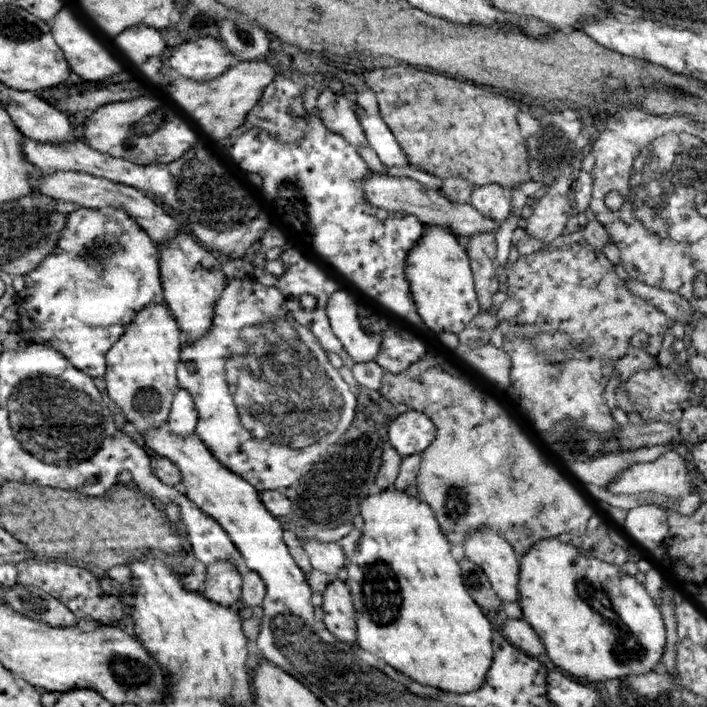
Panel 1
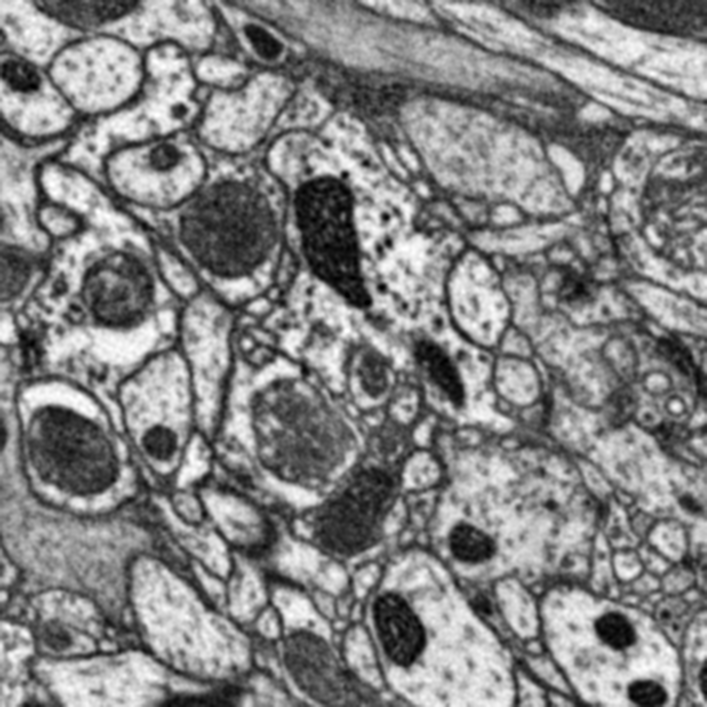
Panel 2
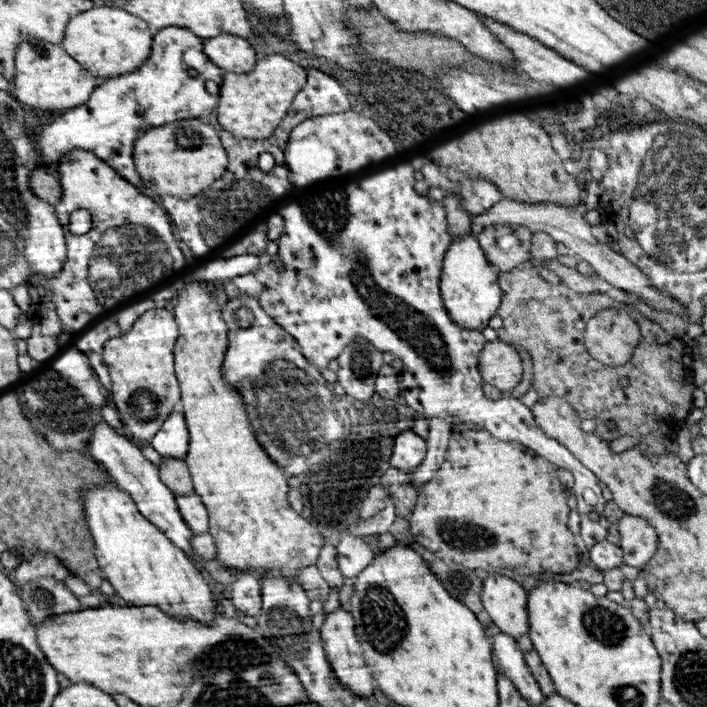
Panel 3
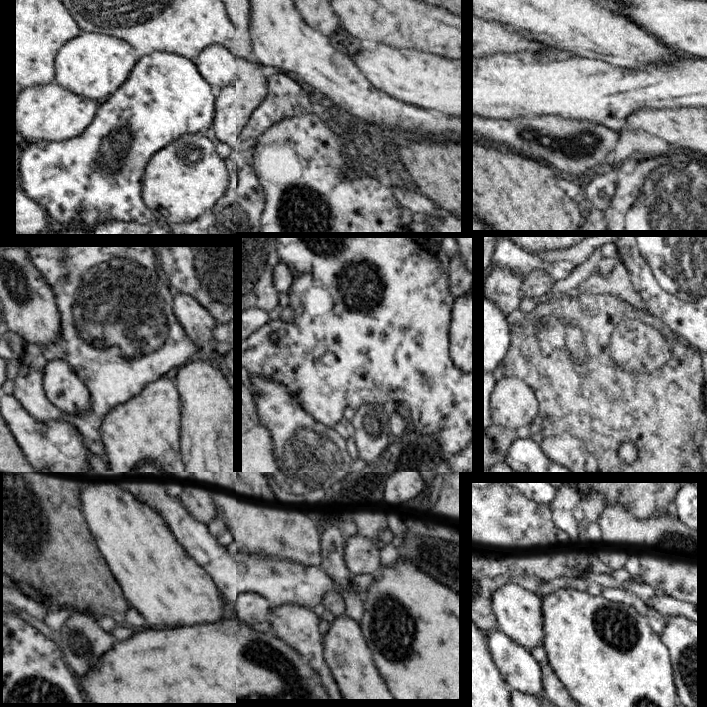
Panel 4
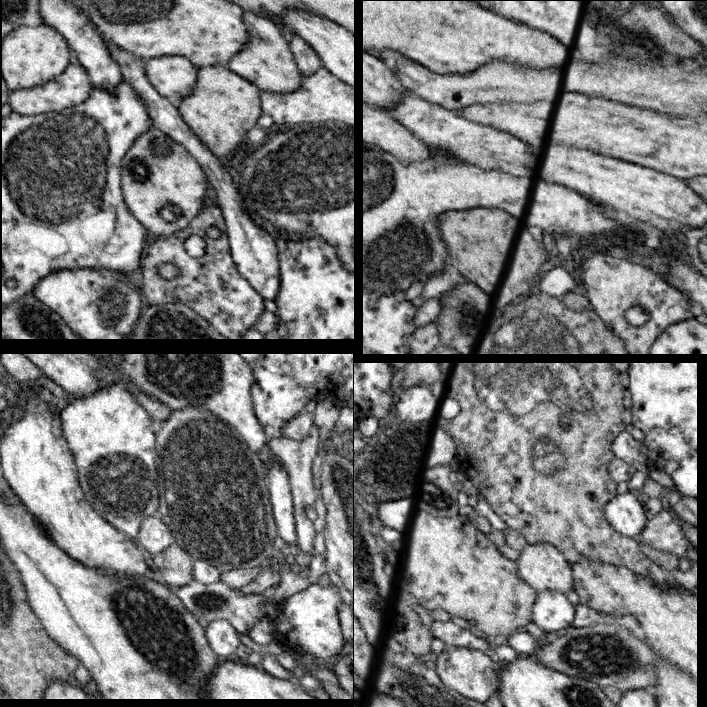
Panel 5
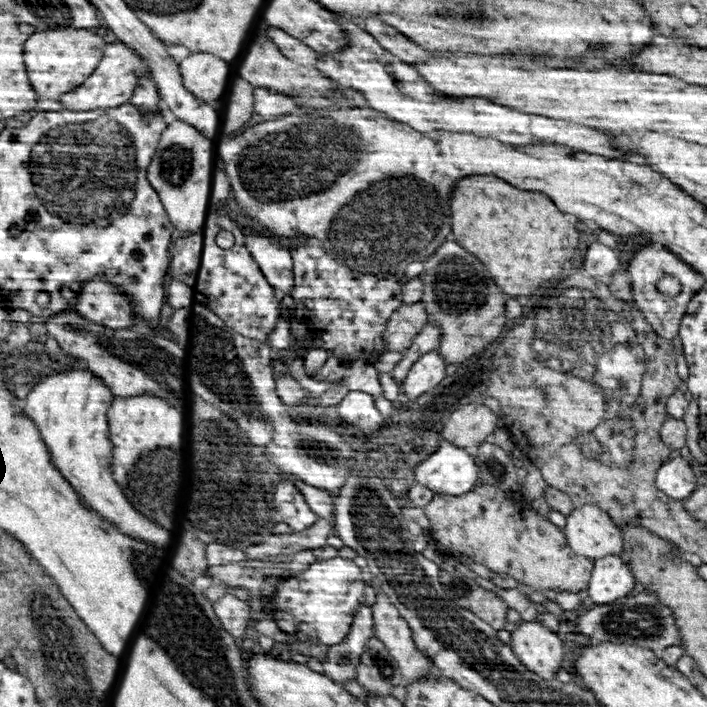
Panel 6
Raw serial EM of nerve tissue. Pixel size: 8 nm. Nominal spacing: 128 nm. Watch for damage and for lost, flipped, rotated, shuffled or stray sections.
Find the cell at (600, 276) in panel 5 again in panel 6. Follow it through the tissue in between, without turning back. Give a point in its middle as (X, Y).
(649, 264)

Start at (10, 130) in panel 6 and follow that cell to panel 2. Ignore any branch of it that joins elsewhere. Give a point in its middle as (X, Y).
(166, 103)

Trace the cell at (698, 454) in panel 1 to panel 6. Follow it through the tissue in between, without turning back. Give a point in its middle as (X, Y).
(676, 479)

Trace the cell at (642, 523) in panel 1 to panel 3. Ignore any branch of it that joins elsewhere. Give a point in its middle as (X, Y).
(639, 540)

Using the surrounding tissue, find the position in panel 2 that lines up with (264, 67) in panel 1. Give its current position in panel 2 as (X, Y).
(291, 83)

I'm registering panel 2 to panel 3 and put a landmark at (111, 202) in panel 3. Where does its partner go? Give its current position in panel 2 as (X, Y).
(99, 223)

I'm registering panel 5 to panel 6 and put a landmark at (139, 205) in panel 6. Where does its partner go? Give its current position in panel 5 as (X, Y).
(111, 209)

